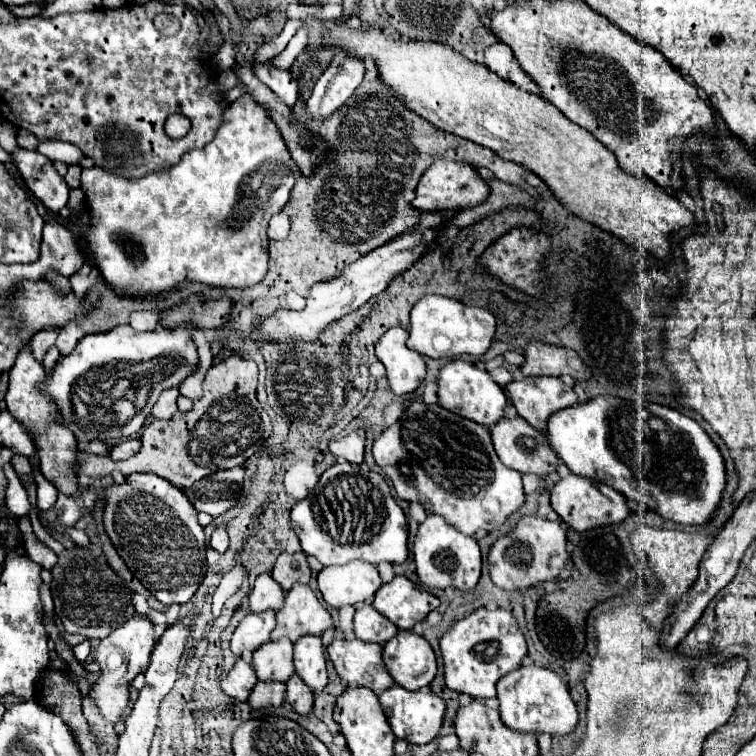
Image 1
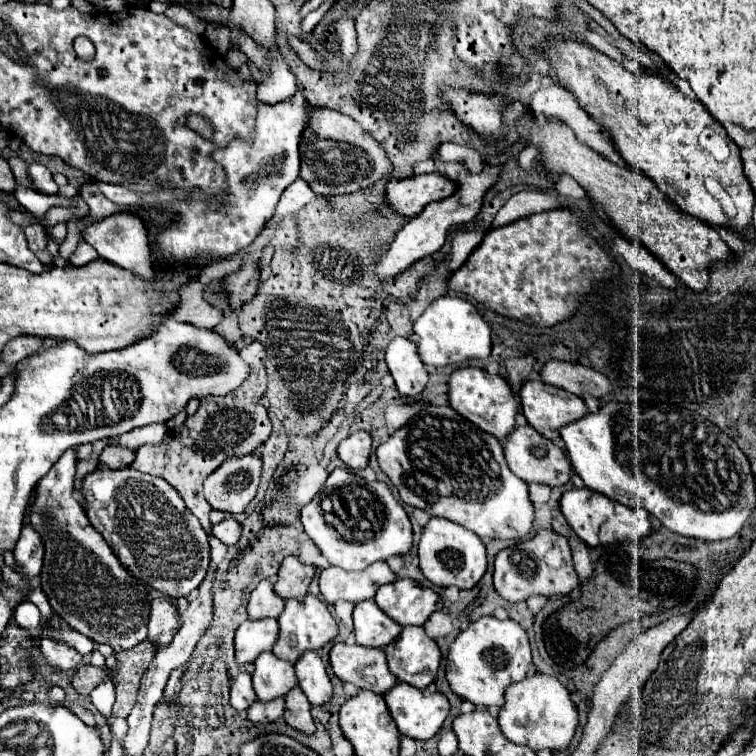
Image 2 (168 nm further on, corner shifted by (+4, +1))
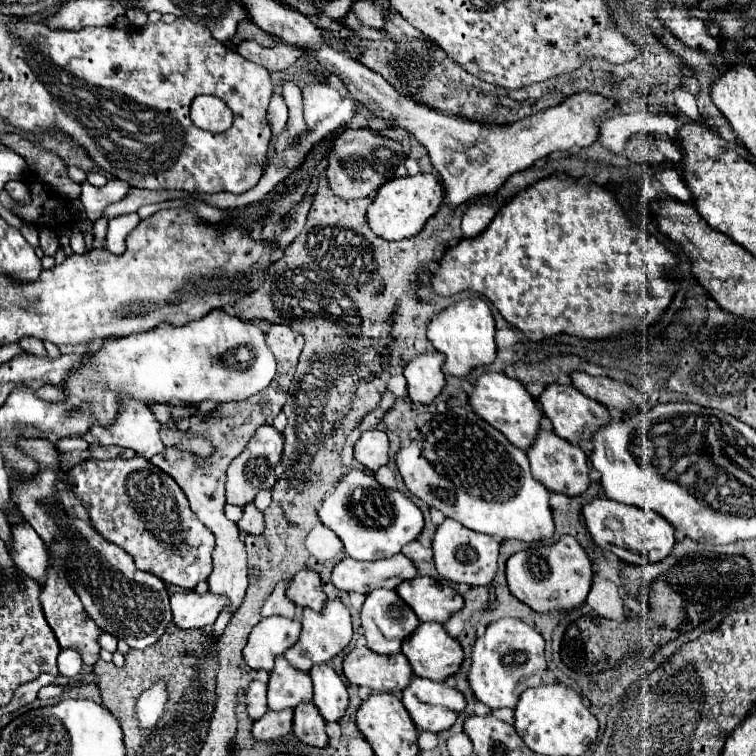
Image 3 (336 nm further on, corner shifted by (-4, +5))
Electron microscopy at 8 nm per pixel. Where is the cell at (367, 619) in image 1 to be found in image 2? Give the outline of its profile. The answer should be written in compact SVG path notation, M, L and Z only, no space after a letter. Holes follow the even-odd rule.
M362 600L354 606L354 634L356 644L368 648L384 648L388 646L398 634L402 626L386 616L374 600Z

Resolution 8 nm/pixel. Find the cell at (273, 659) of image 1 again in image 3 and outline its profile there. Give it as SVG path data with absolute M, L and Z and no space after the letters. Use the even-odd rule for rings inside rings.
M278 656L268 680L268 708L278 712L296 708L306 700L312 700L312 680L308 672L298 672L284 656Z

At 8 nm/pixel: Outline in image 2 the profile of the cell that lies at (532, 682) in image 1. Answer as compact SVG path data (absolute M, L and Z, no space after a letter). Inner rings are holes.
M532 674L528 676L528 680L510 684L510 688L506 688L504 698L506 704L500 710L498 724L502 734L510 742L524 744L534 752L538 750L560 752L570 746L578 726L578 712L570 700L568 688L560 684L558 678L548 674Z

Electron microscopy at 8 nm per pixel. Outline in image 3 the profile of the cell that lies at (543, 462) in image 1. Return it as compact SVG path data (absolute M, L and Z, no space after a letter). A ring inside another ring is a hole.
M540 430L534 438L534 444L528 448L526 456L530 460L532 476L552 492L560 492L560 494L566 494L566 496L578 496L590 484L586 454L582 452L582 448L558 438L554 432Z

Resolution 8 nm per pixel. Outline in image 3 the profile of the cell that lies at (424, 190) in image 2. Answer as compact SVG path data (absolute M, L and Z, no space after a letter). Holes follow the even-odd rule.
M416 174L416 176L402 176L394 178L378 190L376 200L368 206L368 224L370 228L386 238L386 240L402 240L406 236L414 236L422 230L424 222L436 214L438 206L444 200L442 182L434 174Z

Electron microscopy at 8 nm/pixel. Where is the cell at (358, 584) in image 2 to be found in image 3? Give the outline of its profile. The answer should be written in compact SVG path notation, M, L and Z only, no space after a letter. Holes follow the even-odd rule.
M396 554L386 560L358 562L342 558L332 572L332 584L342 592L368 594L376 588L396 588L400 582L416 576L414 564L404 556Z

